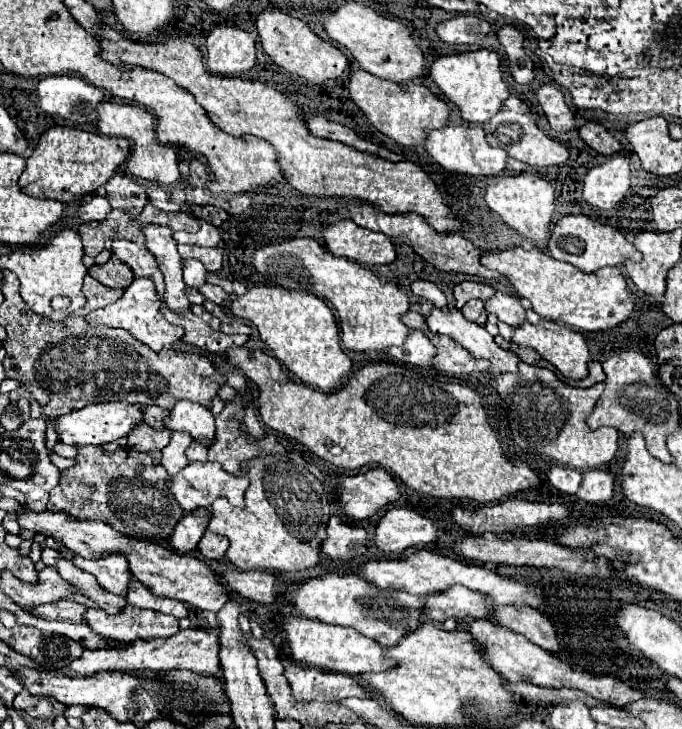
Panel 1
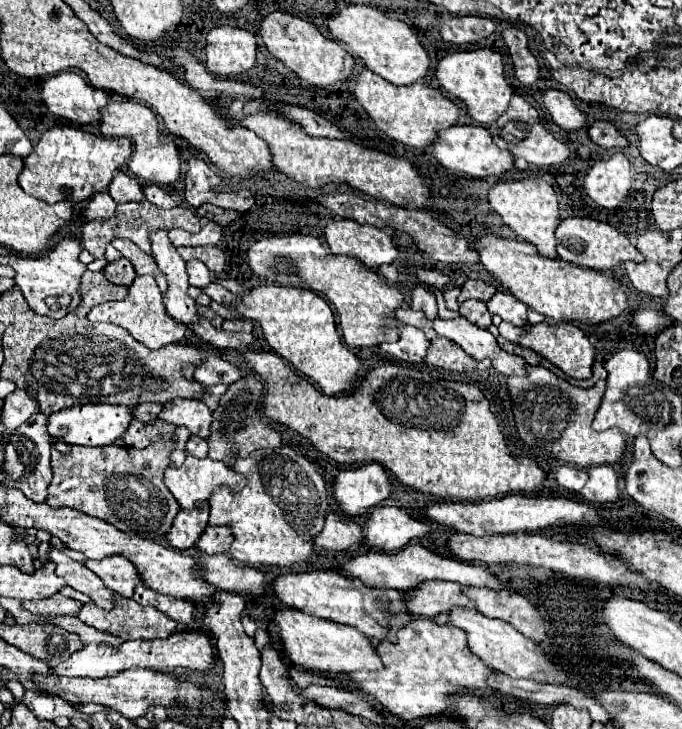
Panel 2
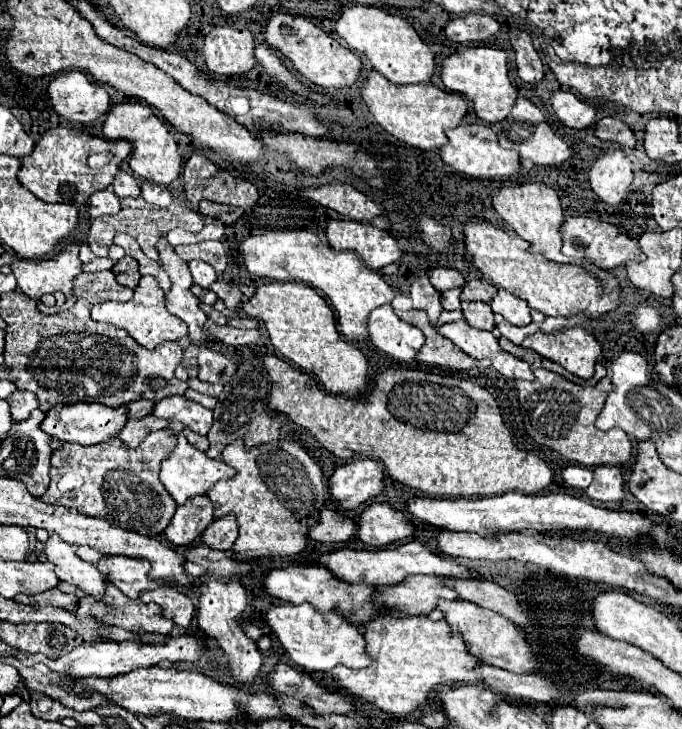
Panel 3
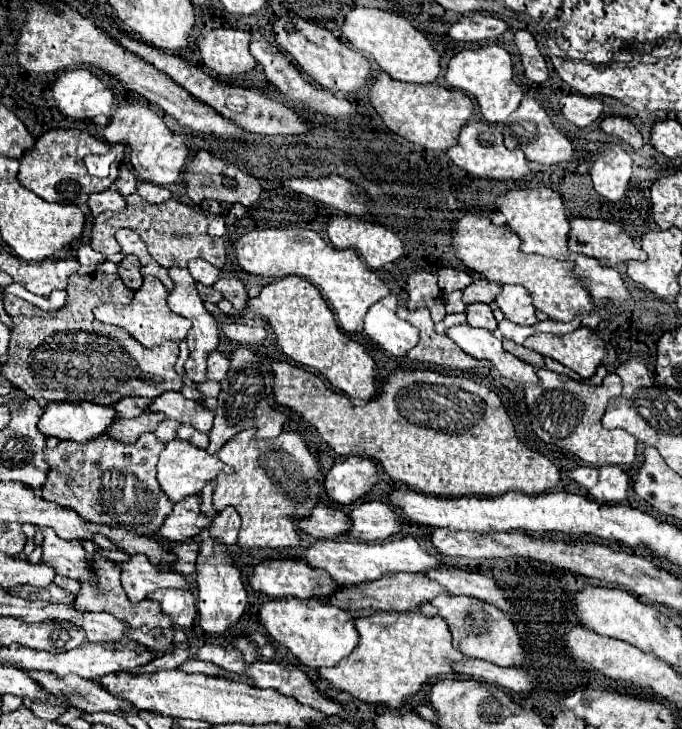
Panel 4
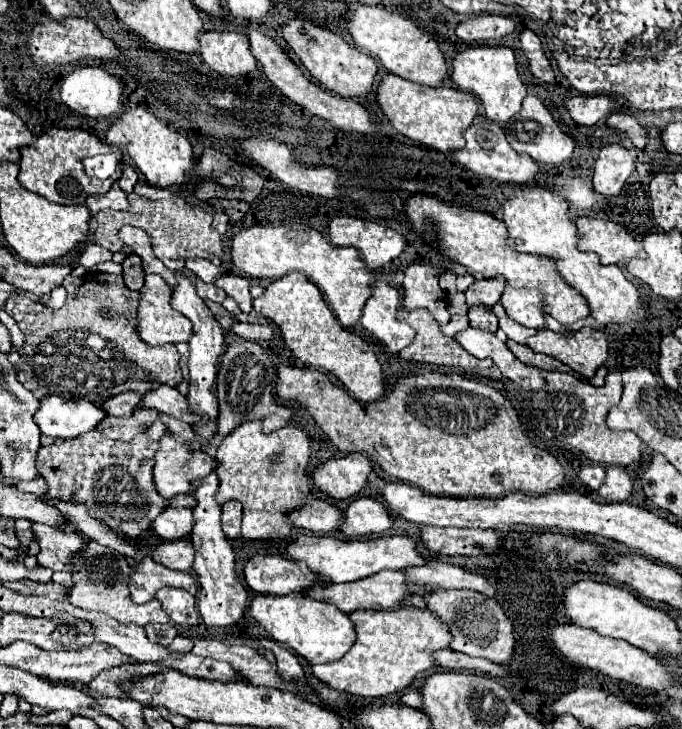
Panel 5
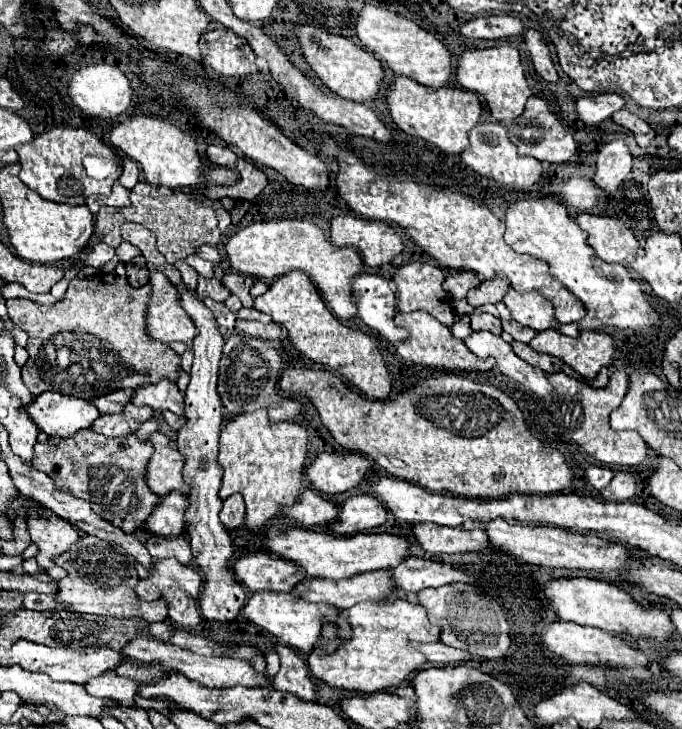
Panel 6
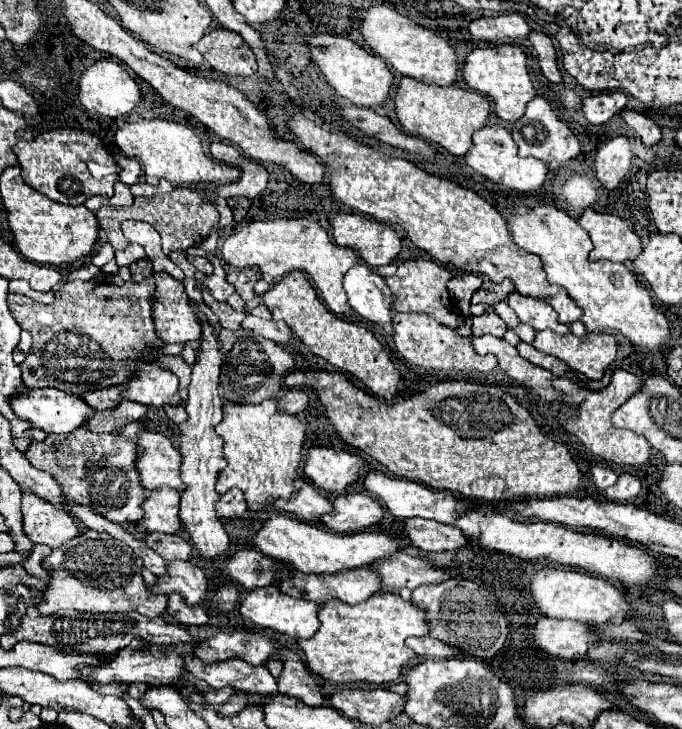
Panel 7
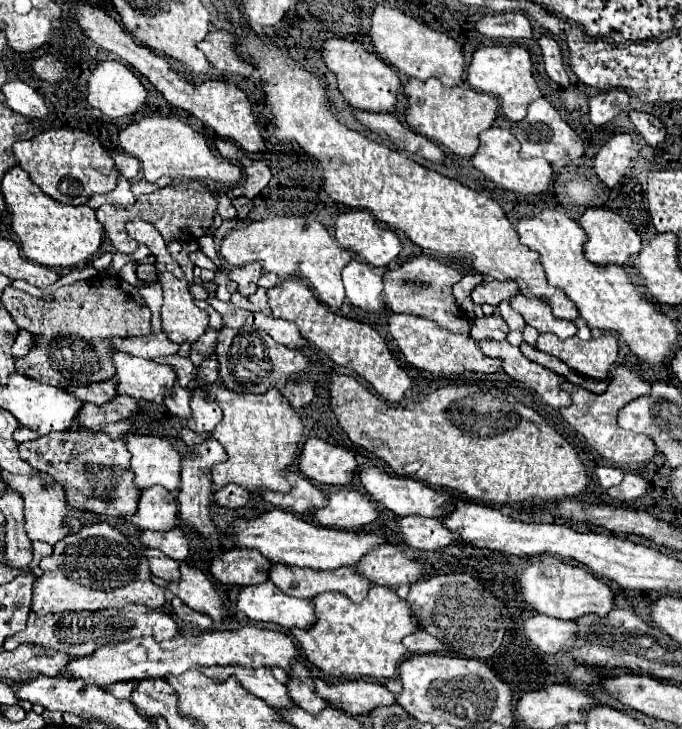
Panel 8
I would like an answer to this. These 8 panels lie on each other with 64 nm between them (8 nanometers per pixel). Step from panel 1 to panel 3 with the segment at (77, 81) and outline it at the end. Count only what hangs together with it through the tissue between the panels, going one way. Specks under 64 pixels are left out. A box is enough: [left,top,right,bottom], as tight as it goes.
[46,70,110,124]

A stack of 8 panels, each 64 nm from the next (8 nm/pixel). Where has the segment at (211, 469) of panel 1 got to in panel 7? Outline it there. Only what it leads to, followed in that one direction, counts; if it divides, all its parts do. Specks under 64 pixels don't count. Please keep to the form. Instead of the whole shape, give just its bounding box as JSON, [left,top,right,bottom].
[136,432,184,490]

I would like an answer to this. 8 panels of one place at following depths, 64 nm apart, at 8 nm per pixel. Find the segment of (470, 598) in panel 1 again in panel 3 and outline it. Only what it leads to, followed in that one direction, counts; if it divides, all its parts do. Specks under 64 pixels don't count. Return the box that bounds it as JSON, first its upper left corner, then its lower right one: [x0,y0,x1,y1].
[374,576,458,616]

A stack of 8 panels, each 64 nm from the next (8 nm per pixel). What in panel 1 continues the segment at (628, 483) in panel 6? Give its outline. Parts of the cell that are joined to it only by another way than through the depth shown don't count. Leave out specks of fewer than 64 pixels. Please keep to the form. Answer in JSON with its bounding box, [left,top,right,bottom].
[576,470,614,502]

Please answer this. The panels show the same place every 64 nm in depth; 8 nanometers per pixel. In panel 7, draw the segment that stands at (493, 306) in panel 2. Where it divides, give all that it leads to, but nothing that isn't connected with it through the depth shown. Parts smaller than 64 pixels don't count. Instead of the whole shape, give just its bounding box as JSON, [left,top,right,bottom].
[506,292,570,334]

